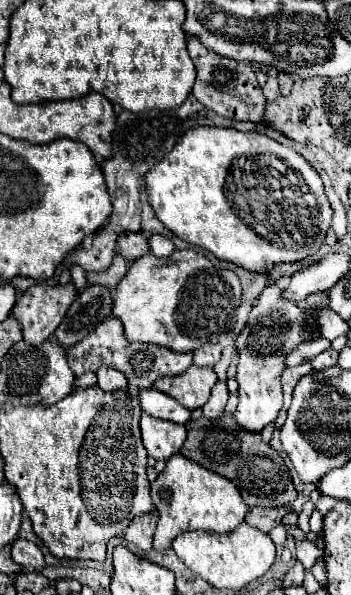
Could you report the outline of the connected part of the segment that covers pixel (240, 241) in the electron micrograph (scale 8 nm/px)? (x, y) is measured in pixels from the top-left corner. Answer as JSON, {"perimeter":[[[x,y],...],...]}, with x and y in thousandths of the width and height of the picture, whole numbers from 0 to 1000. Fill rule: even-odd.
{"perimeter":[[[547,215],[519,227],[519,232],[501,239],[501,245],[490,249],[484,259],[473,259],[467,269],[456,269],[456,276],[444,276],[416,296],[416,326],[422,326],[422,339],[444,360],[444,366],[513,403],[575,413],[587,420],[598,420],[615,434],[644,437],[644,440],[667,440],[672,447],[689,447],[701,454],[718,457],[758,457],[764,447],[786,444],[786,440],[849,440],[866,434],[883,434],[889,427],[906,424],[906,417],[923,407],[923,397],[940,383],[940,366],[946,366],[946,350],[934,343],[934,333],[923,326],[923,313],[917,303],[906,296],[906,289],[855,262],[843,259],[826,245],[809,245],[741,222],[684,222],[667,215]]]}

